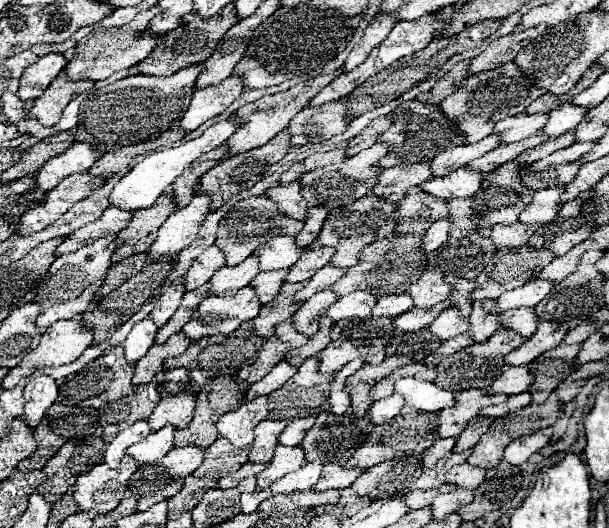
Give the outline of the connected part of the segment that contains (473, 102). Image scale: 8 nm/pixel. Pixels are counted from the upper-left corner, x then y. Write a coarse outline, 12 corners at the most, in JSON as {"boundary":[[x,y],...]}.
{"boundary":[[514,61],[470,75],[440,103],[468,143],[546,91]]}

